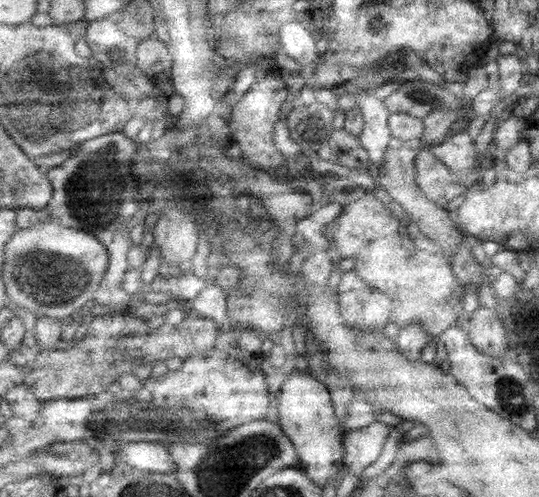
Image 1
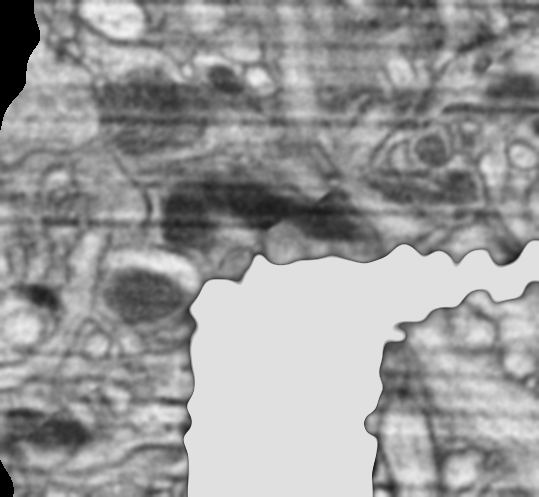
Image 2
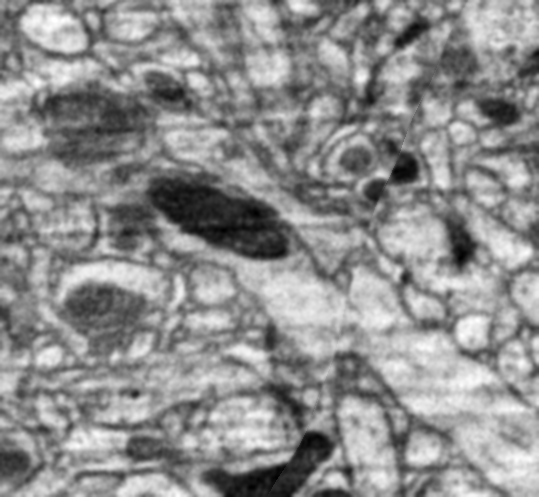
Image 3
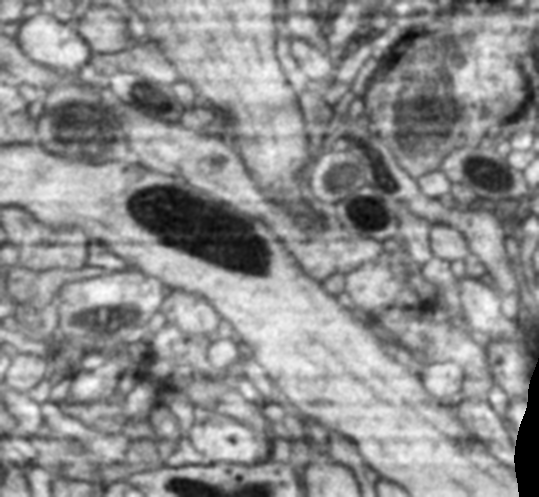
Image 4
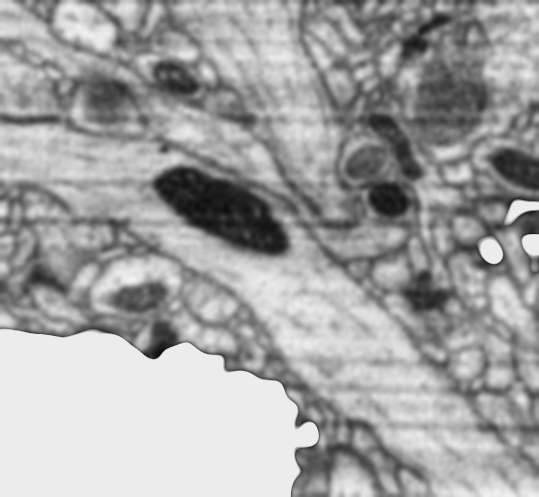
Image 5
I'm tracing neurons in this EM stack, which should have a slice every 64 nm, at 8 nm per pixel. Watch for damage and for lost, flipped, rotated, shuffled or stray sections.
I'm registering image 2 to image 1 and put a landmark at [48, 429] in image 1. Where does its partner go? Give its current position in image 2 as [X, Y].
[145, 431]

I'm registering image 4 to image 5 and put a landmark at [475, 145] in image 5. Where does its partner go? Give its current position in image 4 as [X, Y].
[450, 158]

